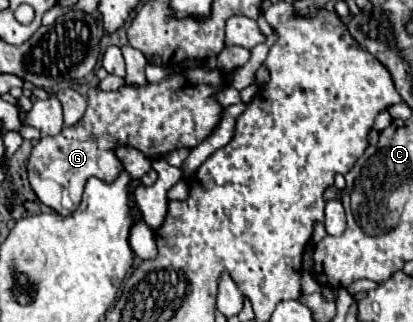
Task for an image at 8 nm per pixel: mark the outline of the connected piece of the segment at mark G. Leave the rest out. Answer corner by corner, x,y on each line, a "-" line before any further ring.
194,66
174,72
158,84
126,84
116,92
90,88
82,124
64,128
56,136
44,136
32,148
28,160
28,180
32,190
42,204
66,216
78,208
88,178
96,176
104,182
112,182
122,172
122,164
114,154
118,144
140,148
150,160
166,156
176,148
198,146
212,134
222,118
224,108
214,96
226,86
226,72

